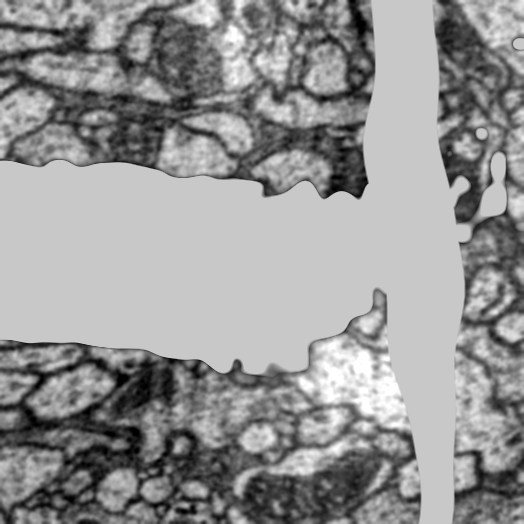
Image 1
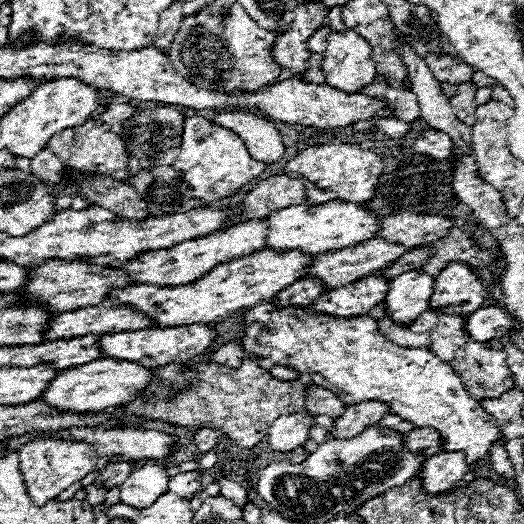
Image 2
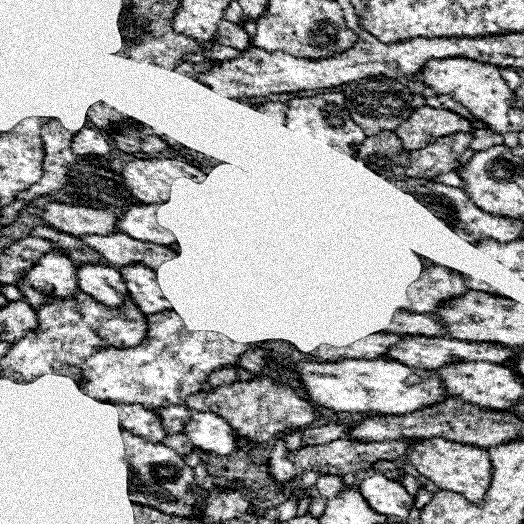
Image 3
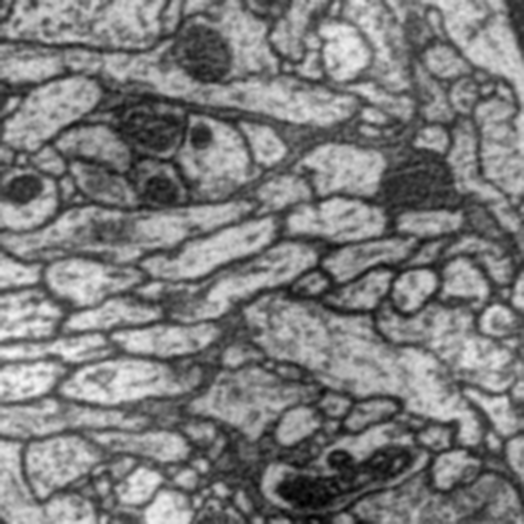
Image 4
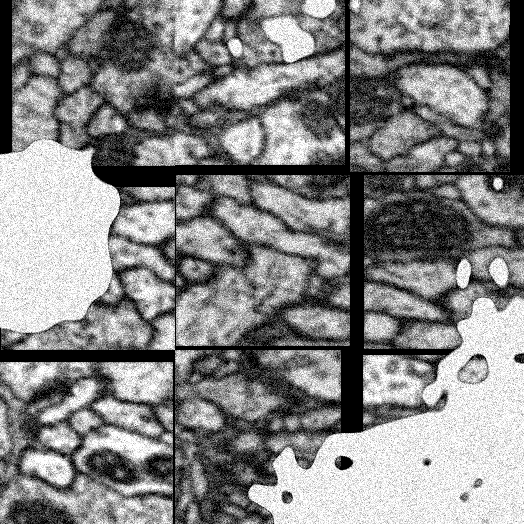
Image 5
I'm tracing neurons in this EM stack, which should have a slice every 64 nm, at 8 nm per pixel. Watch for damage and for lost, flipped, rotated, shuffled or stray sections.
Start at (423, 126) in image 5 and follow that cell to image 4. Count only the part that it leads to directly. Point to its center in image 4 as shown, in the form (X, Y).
(99, 143)

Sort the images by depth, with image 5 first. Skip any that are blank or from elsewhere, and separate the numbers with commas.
5, 3, 4, 2, 1

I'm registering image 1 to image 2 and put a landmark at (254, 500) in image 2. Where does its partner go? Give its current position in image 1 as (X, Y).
(227, 501)

